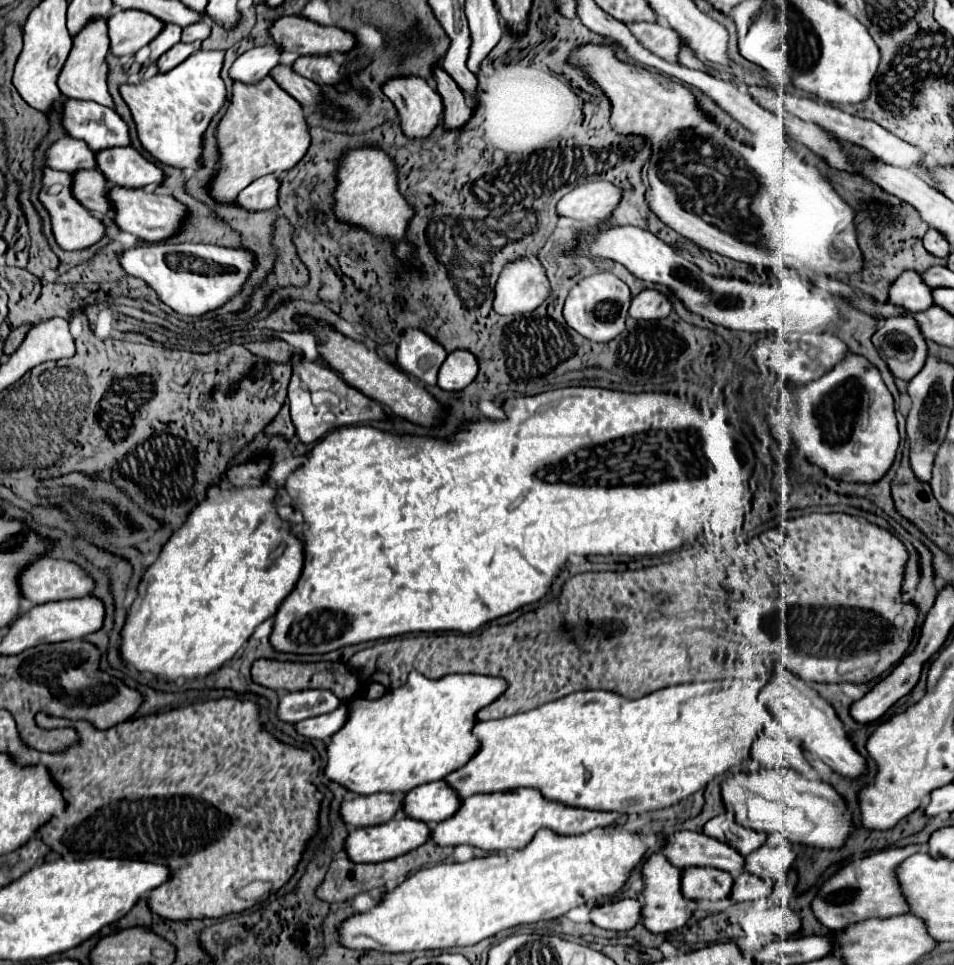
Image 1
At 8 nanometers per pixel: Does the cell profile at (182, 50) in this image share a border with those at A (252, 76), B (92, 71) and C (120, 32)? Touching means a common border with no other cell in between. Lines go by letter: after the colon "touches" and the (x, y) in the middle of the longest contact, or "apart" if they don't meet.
A: apart
B: apart
C: apart

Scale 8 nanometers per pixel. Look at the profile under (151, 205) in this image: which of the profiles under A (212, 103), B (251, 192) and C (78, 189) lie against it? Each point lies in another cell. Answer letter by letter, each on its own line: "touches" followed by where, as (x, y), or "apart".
A: apart
B: apart
C: touches (108, 201)

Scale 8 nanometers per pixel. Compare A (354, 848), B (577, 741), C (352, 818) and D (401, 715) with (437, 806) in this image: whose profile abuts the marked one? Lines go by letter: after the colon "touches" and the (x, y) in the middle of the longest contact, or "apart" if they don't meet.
A: touches (416, 820)
B: touches (453, 789)
C: touches (401, 804)
D: touches (423, 784)

